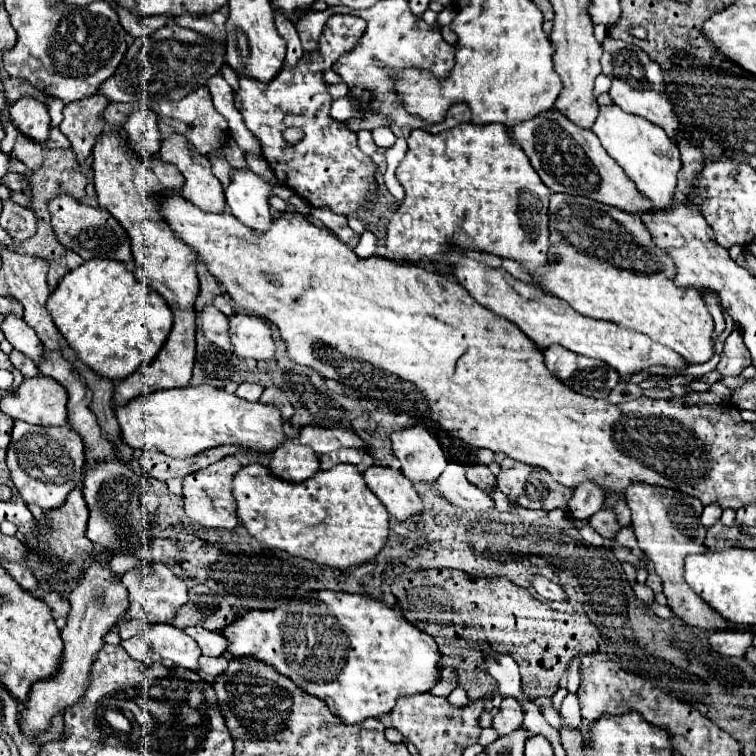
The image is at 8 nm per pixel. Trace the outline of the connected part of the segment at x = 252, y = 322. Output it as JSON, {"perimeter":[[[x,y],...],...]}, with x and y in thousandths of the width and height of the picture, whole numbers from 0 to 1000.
{"perimeter":[[[307,417],[307,456],[310,467],[320,475],[357,478],[362,472],[362,448],[357,430],[339,417]]]}

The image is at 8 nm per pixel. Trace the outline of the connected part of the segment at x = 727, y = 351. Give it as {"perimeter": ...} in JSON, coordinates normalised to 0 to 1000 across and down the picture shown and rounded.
{"perimeter":[[[971,435],[958,454],[958,464],[955,464],[955,475],[950,480],[950,491],[955,499],[974,499],[989,483],[992,483],[992,464],[987,462],[987,456],[981,451],[979,438]]]}

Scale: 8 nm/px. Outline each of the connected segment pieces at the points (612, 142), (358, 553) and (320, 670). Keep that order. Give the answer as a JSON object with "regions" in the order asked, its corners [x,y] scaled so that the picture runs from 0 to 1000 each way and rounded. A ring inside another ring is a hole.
{"regions":[[[[807,139],[794,144],[783,173],[791,179],[802,202],[825,224],[825,229],[841,242],[841,250],[852,261],[857,261],[865,269],[865,274],[881,276],[892,266],[894,231],[899,226],[899,205],[894,189],[886,187],[876,168],[844,152],[825,149],[817,139]]],[[[450,612],[399,639],[365,634],[347,615],[325,615],[310,631],[310,657],[317,692],[344,718],[442,753],[487,745],[511,721],[516,705],[511,671],[484,644],[471,615]]],[[[418,782],[410,795],[410,808],[405,811],[378,811],[373,806],[328,808],[323,816],[302,827],[294,840],[302,845],[302,861],[307,866],[333,869],[360,880],[370,893],[386,898],[399,914],[426,925],[458,959],[479,956],[489,948],[503,951],[521,938],[529,922],[566,917],[582,896],[582,861],[577,848],[540,824],[521,806],[481,787]]]]}

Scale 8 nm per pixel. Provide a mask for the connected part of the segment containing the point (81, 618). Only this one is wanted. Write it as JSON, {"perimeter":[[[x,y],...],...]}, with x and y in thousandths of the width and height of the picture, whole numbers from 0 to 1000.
{"perimeter":[[[140,724],[132,726],[119,750],[114,753],[108,769],[95,779],[90,790],[93,813],[87,829],[79,837],[85,848],[82,882],[71,898],[61,898],[42,906],[40,927],[34,930],[34,935],[29,935],[26,943],[26,964],[34,967],[34,972],[53,972],[56,967],[61,967],[66,962],[69,948],[79,938],[98,933],[108,922],[108,917],[119,906],[119,882],[127,864],[138,853],[138,840],[153,827],[159,813],[169,806],[169,782],[159,771],[159,763],[151,761],[143,750],[143,739],[151,734],[153,729],[140,729]]]}

